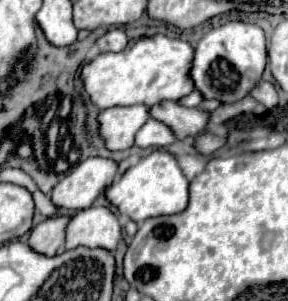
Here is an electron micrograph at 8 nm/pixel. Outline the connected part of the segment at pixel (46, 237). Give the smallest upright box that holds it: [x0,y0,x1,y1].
[28,216,68,256]

